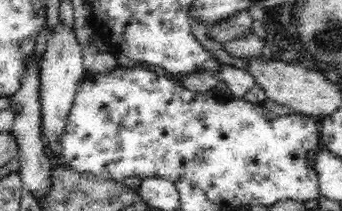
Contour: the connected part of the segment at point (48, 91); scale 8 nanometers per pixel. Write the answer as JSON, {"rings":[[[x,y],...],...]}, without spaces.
{"rings":[[[60,24],[47,41],[46,54],[43,54],[43,57],[42,70],[39,70],[43,135],[50,154],[63,161],[60,157],[61,132],[64,131],[65,123],[68,122],[68,114],[76,96],[76,88],[87,75],[85,66],[82,64],[82,47],[78,44],[75,30],[70,32],[68,28]]]}

